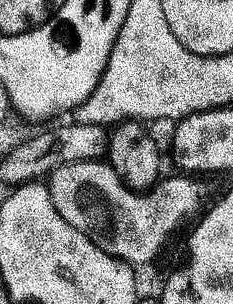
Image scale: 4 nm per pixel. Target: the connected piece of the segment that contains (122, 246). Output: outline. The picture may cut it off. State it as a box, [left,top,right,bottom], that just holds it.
[49,160,206,267]

